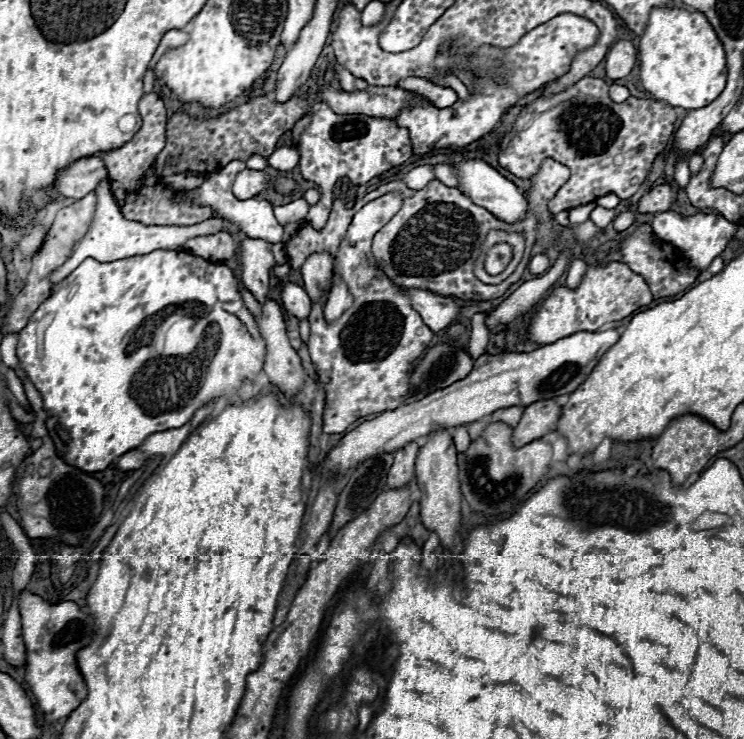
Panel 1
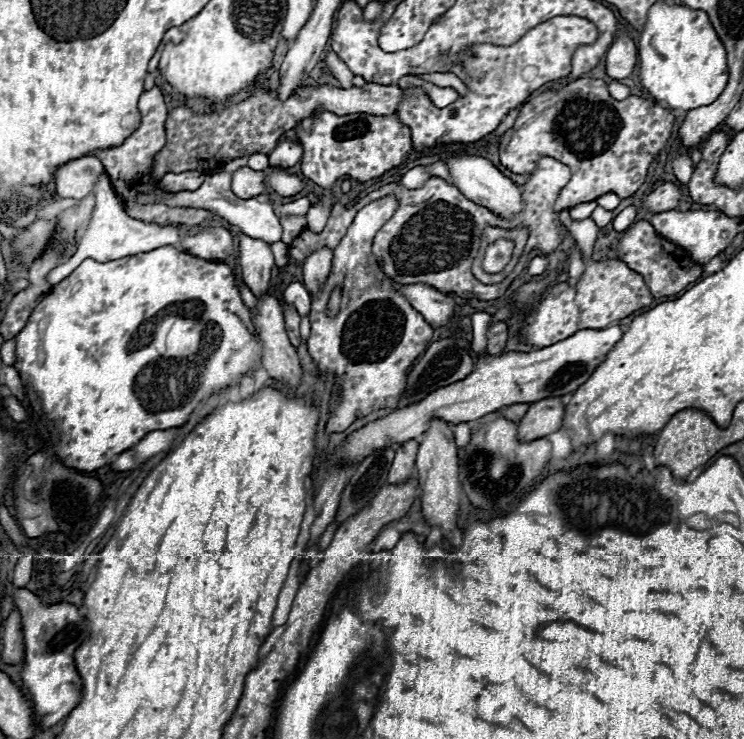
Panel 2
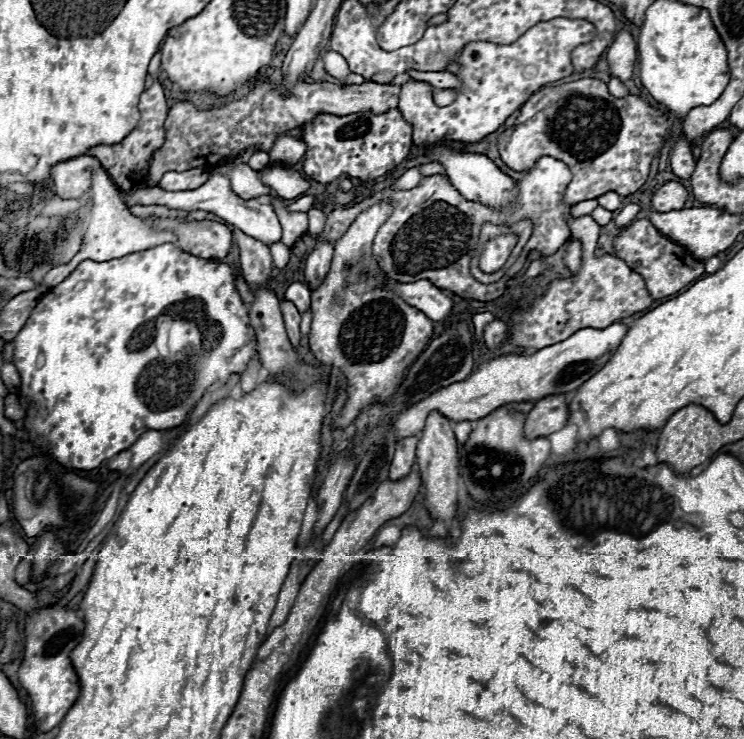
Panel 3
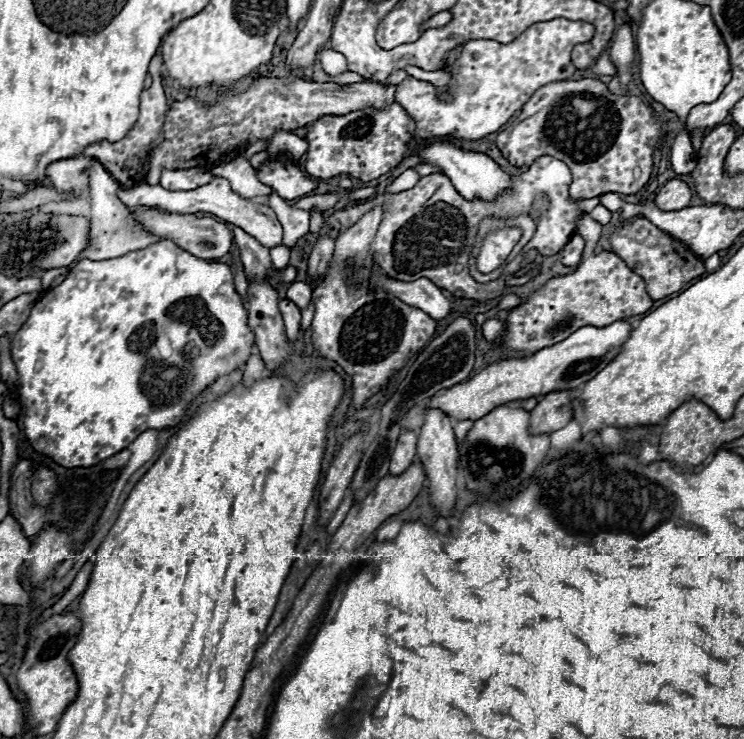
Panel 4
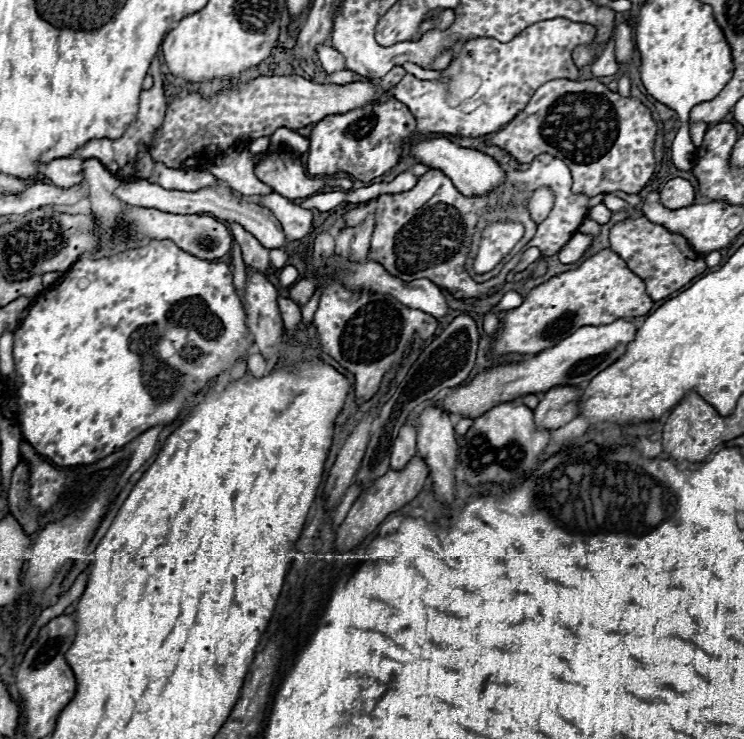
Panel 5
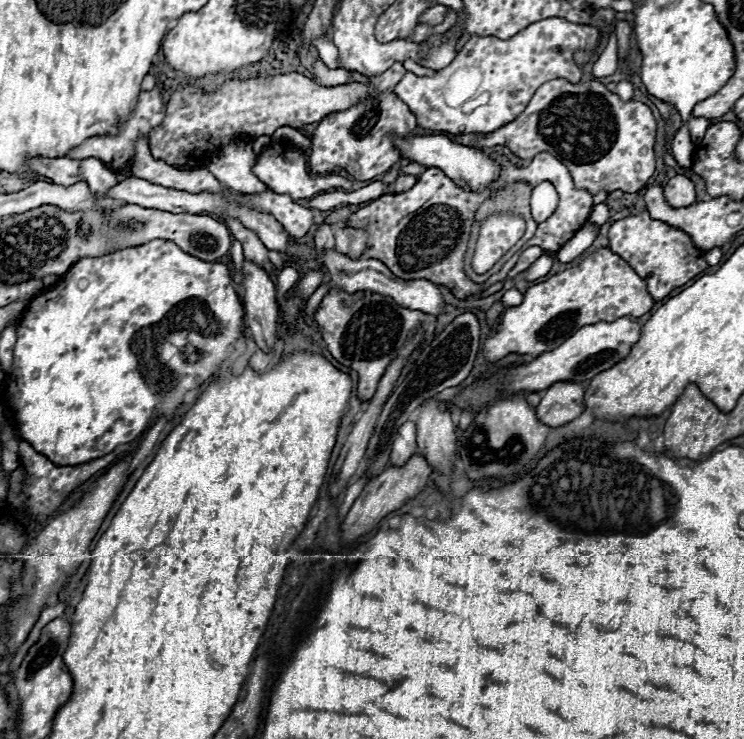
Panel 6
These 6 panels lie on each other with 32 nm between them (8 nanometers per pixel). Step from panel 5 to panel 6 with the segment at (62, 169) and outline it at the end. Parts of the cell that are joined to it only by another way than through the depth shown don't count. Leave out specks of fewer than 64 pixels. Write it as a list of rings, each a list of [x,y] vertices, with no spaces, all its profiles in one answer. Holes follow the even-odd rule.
[[[34,156],[34,158],[28,158],[26,162],[34,174],[42,174],[42,176],[54,180],[54,184],[74,184],[74,182],[82,180],[78,174],[78,168],[80,168],[78,160]]]

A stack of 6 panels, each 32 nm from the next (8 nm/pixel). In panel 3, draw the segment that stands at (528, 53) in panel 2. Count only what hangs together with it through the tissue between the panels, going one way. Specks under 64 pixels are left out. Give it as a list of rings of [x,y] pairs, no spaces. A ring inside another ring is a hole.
[[[554,18],[548,22],[534,24],[512,44],[494,42],[470,42],[464,46],[464,54],[458,60],[458,78],[462,88],[454,88],[456,100],[448,106],[438,106],[432,96],[432,86],[426,82],[408,80],[400,86],[400,110],[404,118],[414,126],[414,144],[424,148],[444,140],[476,142],[496,132],[506,118],[522,108],[522,104],[544,84],[572,76],[574,66],[568,54],[584,42],[596,36],[594,24],[586,20]],[[478,84],[478,86],[476,86]],[[478,98],[478,100],[476,100]],[[478,102],[478,104],[476,104]],[[488,128],[490,130],[484,130]]]

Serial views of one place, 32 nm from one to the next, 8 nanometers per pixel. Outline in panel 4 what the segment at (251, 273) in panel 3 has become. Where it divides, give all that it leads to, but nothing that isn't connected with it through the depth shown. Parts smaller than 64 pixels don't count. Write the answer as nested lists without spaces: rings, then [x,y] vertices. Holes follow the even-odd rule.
[[[232,226],[232,232],[234,232],[234,240],[236,240],[238,248],[240,248],[240,258],[242,258],[244,272],[246,272],[248,280],[266,278],[268,270],[272,268],[270,250],[266,246],[262,246],[256,238],[246,234],[238,226]]]

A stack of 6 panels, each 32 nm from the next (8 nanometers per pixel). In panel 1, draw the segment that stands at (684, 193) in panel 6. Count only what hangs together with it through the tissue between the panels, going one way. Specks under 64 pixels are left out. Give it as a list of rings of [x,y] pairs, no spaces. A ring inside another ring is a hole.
[[[664,184],[664,186],[656,186],[652,188],[646,196],[640,198],[638,202],[638,212],[650,212],[650,214],[656,214],[656,212],[666,212],[672,208],[672,204],[676,202],[678,198],[678,190],[672,188],[670,184]]]

